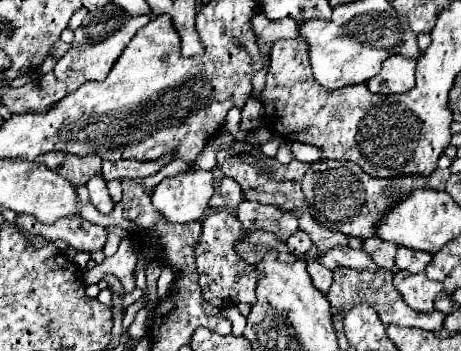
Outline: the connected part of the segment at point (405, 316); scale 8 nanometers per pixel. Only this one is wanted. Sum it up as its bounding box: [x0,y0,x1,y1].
[327,269,445,331]

